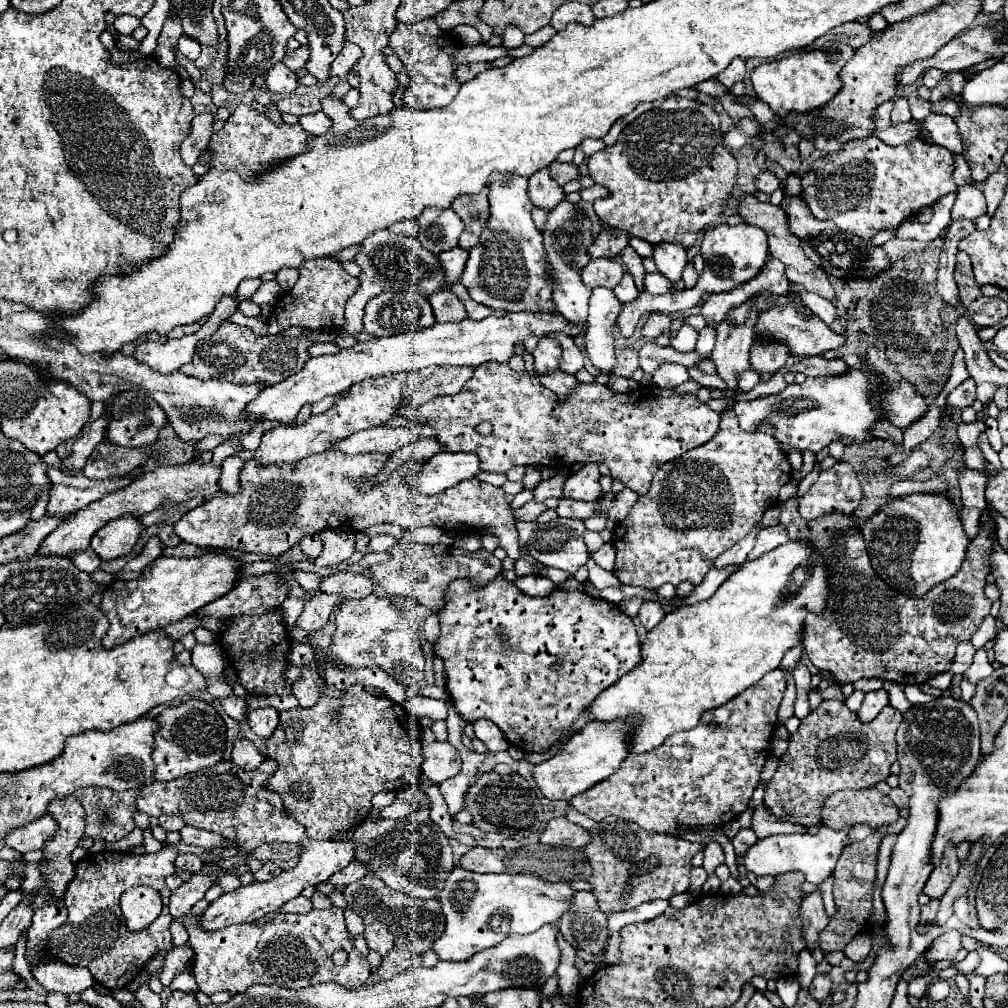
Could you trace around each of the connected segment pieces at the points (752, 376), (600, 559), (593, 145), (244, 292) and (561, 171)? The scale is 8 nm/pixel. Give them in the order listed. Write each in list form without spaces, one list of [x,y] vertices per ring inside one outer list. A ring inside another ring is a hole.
[[[746,370],[744,374],[738,374],[738,386],[740,386],[740,390],[746,394],[746,392],[750,392],[758,382],[760,382],[760,374],[756,374],[756,372],[752,372],[752,370]]]
[[[606,542],[606,544],[602,544],[598,550],[592,552],[594,562],[596,562],[600,568],[604,568],[604,570],[612,570],[612,568],[614,568],[614,556],[616,556],[616,552],[614,552],[614,548],[612,548],[612,542]]]
[[[588,138],[588,140],[584,140],[582,144],[580,144],[580,148],[584,150],[584,154],[586,156],[592,156],[594,152],[598,152],[598,150],[602,150],[606,144],[600,140],[600,138]]]
[[[242,280],[240,286],[238,286],[238,296],[242,300],[248,300],[258,290],[260,284],[262,284],[262,280]]]
[[[554,162],[554,164],[550,164],[550,170],[552,170],[552,178],[556,180],[556,182],[560,182],[562,186],[566,184],[566,182],[572,182],[572,180],[576,180],[578,178],[578,166],[574,164],[574,162],[570,162],[570,164],[562,164],[562,162]]]

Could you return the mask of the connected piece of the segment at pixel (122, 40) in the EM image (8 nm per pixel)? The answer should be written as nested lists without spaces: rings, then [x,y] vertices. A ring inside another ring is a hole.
[[[118,34],[116,46],[118,46],[118,50],[128,52],[128,50],[138,50],[140,48],[140,42],[134,36],[122,36],[122,34]]]

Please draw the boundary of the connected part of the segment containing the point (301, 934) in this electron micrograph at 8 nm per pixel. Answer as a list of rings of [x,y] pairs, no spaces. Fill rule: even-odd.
[[[342,908],[312,910],[308,914],[278,914],[264,926],[256,924],[232,924],[216,932],[206,932],[200,926],[200,916],[192,916],[184,922],[190,938],[188,944],[194,950],[192,976],[204,994],[226,990],[230,994],[246,992],[250,986],[282,986],[282,988],[306,988],[322,982],[336,982],[348,990],[360,988],[370,976],[370,964],[354,948],[344,924]],[[334,950],[346,950],[348,962],[336,966],[332,962]]]

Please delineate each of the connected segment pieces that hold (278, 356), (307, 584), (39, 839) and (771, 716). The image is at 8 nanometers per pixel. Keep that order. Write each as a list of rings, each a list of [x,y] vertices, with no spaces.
[[[224,322],[216,334],[212,334],[208,340],[202,340],[196,346],[196,354],[192,362],[182,366],[180,370],[200,380],[212,378],[212,380],[226,380],[232,384],[254,384],[254,382],[276,384],[286,380],[304,366],[304,362],[310,358],[309,346],[313,343],[335,342],[336,336],[333,330],[306,331],[300,339],[290,338],[286,334],[256,336],[246,326]]]
[[[296,570],[296,582],[300,582],[302,584],[302,588],[304,590],[318,590],[320,588],[320,580],[322,580],[322,576],[318,576],[318,574],[314,574],[314,572],[302,572],[302,570]]]
[[[40,816],[34,822],[14,828],[6,834],[4,844],[8,844],[8,848],[26,854],[30,850],[42,850],[44,842],[54,836],[56,832],[56,822],[50,816]]]
[[[780,668],[768,672],[768,676],[764,676],[758,684],[726,702],[724,708],[714,708],[712,712],[706,712],[696,728],[670,736],[660,748],[644,752],[642,756],[626,756],[616,774],[592,786],[588,792],[574,796],[570,800],[570,806],[574,806],[578,812],[586,814],[596,822],[604,820],[606,816],[618,816],[622,820],[636,822],[646,830],[662,834],[668,828],[720,826],[738,818],[746,810],[748,800],[754,794],[754,788],[762,780],[760,774],[766,758],[770,756],[770,740],[778,722],[776,712],[780,708],[784,690],[786,690],[784,672]]]

